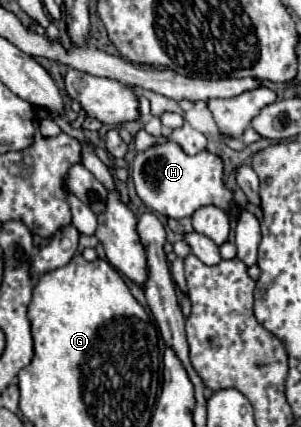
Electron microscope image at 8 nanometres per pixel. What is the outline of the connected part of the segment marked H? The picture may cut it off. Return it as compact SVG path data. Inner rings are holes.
M165 142L165 144L153 146L153 148L137 154L137 158L131 164L131 176L135 182L137 194L145 202L145 206L167 218L175 218L175 220L191 218L197 208L213 204L213 202L219 202L219 206L223 206L225 212L229 208L233 208L237 212L249 210L259 220L263 216L262 210L258 206L253 206L249 202L245 202L245 204L233 202L235 192L223 184L223 162L221 162L221 158L209 154L207 150L195 154L195 156L187 156L175 142Z

